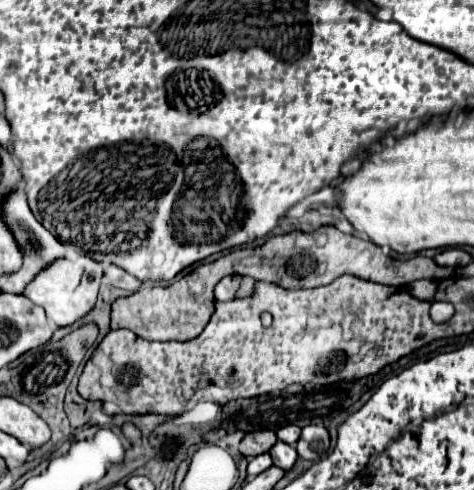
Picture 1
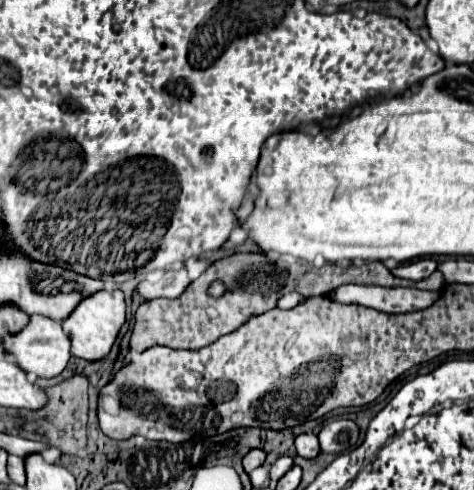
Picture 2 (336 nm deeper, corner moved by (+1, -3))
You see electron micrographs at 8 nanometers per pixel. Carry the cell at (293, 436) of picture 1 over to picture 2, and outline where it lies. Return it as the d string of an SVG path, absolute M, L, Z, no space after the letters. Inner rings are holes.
M299 435L297 439L295 439L295 447L297 447L297 455L299 457L317 457L319 453L321 453L321 449L319 449L319 439L317 439L317 435Z

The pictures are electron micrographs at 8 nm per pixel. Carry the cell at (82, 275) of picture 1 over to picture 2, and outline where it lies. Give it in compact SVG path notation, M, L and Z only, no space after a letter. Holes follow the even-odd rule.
M105 289L99 291L97 295L91 295L91 299L83 299L81 307L77 307L77 311L73 311L73 315L69 319L65 319L63 329L71 339L71 353L79 359L87 359L87 361L97 361L109 355L121 327L125 323L125 299L123 293L119 289Z

